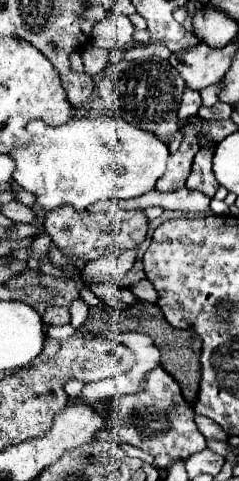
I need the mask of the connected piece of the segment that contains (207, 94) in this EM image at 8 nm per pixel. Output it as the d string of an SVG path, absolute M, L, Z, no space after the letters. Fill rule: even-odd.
M217 83L217 85L211 85L209 89L203 89L201 91L201 99L203 99L203 107L213 107L219 99L217 99L217 93L219 93L219 87L221 87L221 83Z

